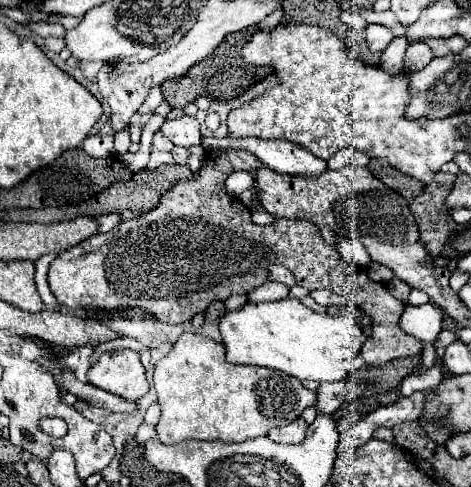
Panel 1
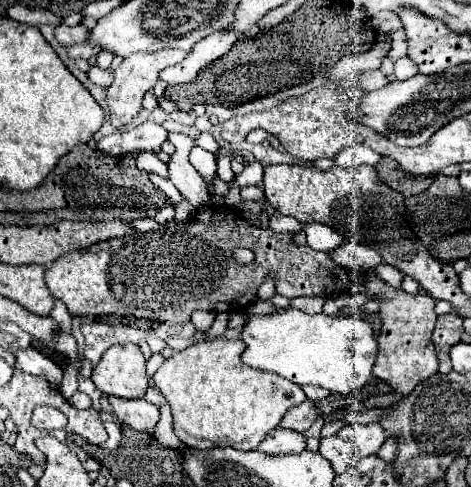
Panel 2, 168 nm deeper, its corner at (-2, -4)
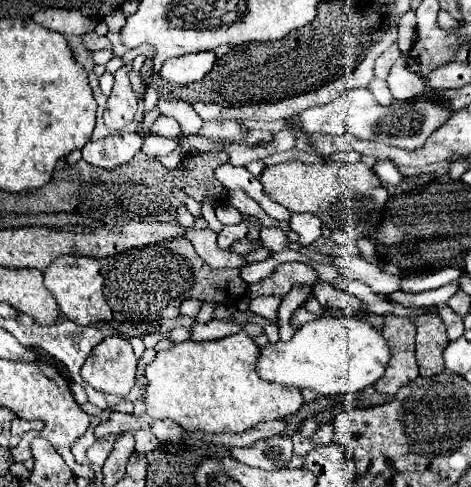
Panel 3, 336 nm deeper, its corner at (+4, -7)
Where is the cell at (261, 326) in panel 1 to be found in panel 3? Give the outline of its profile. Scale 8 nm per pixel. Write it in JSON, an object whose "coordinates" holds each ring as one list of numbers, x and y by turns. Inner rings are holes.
{"coordinates":[[322,317,302,325,288,343,278,341,262,349,256,369,266,381,308,387,318,395,340,395,374,385,384,375,388,361,390,347,370,323,352,317]]}

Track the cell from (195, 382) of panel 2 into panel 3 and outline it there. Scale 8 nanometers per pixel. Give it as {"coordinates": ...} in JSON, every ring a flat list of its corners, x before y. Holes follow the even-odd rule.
{"coordinates":[[246,331,216,341,182,341,160,351,146,367,146,415,172,419,188,431,240,433,260,421,282,419,298,411,304,403,300,389,260,379,256,375,258,357,260,347]]}

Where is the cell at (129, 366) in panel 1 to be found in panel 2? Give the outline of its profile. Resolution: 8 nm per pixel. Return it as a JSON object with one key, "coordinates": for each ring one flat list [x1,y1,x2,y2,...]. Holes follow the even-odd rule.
{"coordinates":[[136,344,112,346,92,370,92,382,102,394,144,398,148,388,146,360]]}

